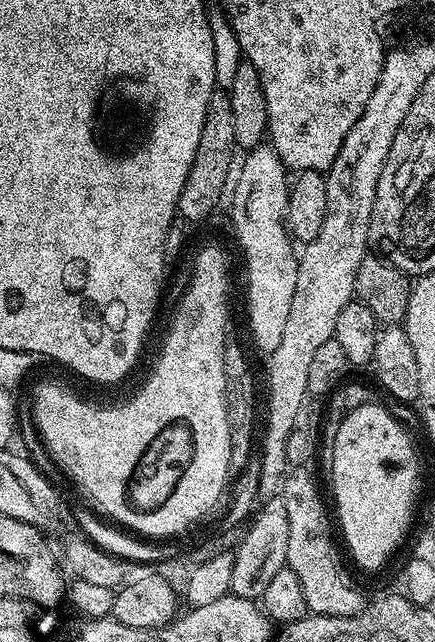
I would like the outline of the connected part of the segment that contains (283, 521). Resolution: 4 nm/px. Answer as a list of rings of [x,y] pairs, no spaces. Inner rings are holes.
[[[277,494],[265,499],[262,508],[251,519],[252,526],[244,536],[244,541],[234,548],[235,562],[231,595],[241,596],[256,602],[263,597],[267,584],[274,579],[278,570],[285,568],[288,562],[286,546],[290,546],[290,518],[286,514],[286,502],[283,495]]]

